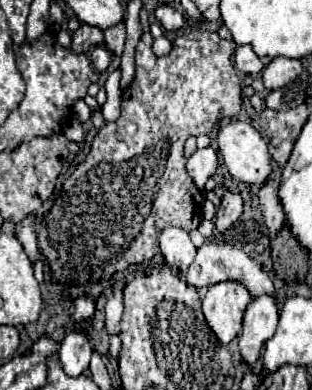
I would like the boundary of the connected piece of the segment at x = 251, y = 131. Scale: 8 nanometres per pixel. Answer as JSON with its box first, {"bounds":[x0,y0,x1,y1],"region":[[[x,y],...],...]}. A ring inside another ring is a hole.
{"bounds":[218,119,270,185],"region":[[[230,119],[218,129],[218,151],[230,175],[248,185],[262,185],[270,177],[270,153],[252,123]]]}

